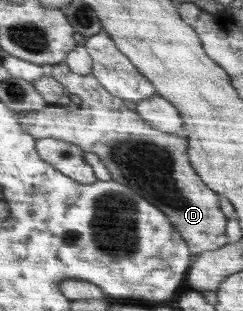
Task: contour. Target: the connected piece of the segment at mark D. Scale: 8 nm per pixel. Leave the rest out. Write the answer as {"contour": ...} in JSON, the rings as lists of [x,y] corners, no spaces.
{"contour":[[[65,62],[53,64],[51,75],[60,81],[67,91],[81,99],[81,104],[73,109],[49,107],[37,113],[16,114],[21,129],[36,140],[54,137],[75,143],[86,152],[96,153],[113,180],[129,186],[129,189],[141,193],[145,201],[153,201],[159,209],[165,209],[171,224],[181,233],[190,245],[193,255],[215,251],[227,245],[225,235],[226,217],[221,209],[221,197],[216,190],[207,189],[191,159],[187,157],[187,139],[179,135],[169,135],[155,129],[144,121],[136,110],[123,104],[100,84],[99,78],[91,74],[73,73]]]}

